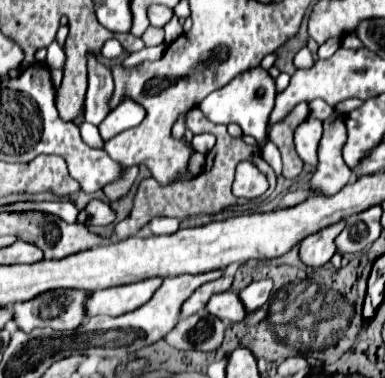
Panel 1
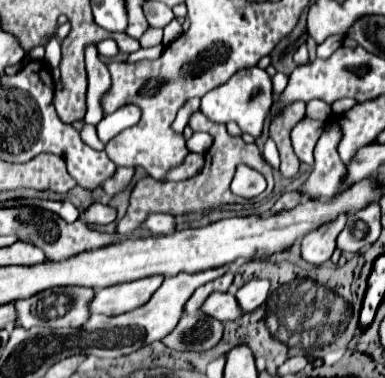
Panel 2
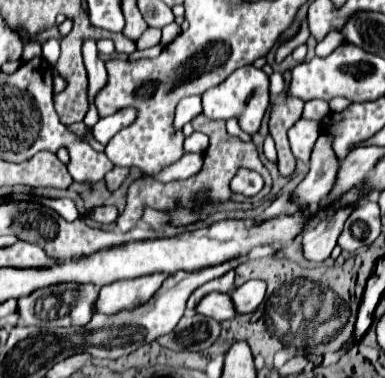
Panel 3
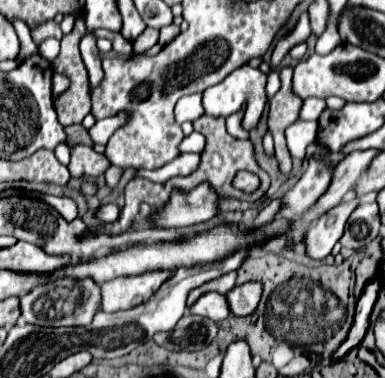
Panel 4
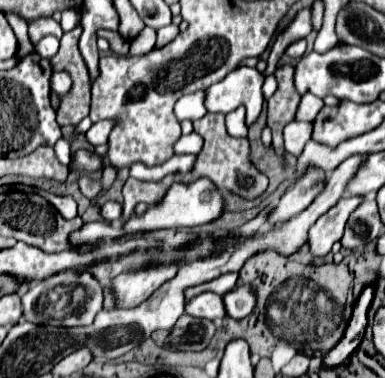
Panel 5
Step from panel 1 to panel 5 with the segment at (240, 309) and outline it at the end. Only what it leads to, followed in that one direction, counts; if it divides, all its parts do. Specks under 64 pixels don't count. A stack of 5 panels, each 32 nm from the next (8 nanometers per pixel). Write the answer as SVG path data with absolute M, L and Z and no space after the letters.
M204 292L204 294L196 296L194 300L186 302L186 312L190 316L208 318L208 320L216 320L216 318L226 318L228 316L222 296L216 296L214 292Z

